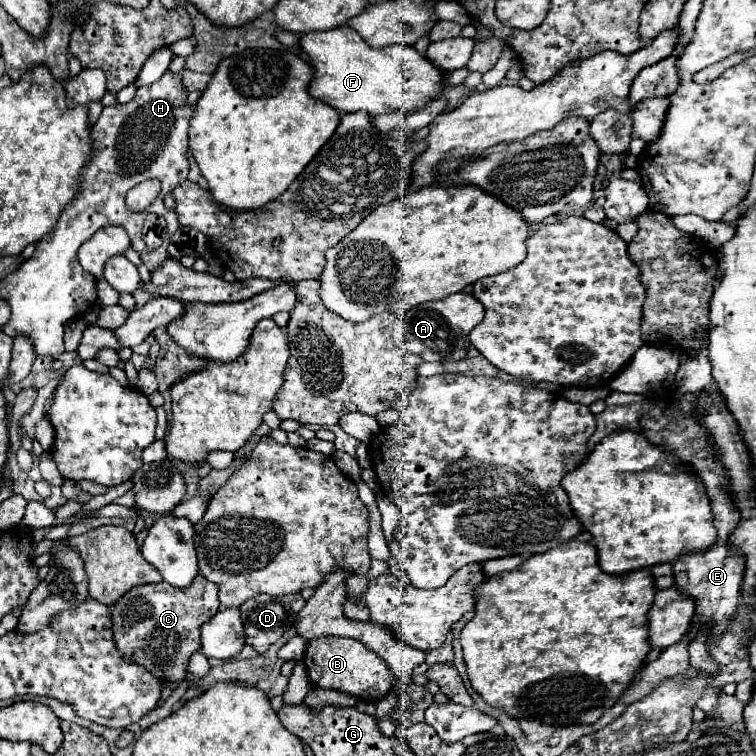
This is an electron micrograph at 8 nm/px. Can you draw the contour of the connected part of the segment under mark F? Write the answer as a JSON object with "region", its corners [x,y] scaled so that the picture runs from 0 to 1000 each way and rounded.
{"region":[[[462,33],[403,44],[396,49],[396,62],[409,75],[414,91],[414,104],[406,118],[409,126],[454,149],[485,147],[496,155],[522,144],[557,144],[562,136],[581,128],[589,115],[583,91],[562,78],[549,62],[512,60],[493,65]]]}

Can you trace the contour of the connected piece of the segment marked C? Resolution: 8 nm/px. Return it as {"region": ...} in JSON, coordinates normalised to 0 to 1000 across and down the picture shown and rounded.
{"region":[[[258,763],[253,776],[234,779],[218,769],[202,771],[202,774],[187,774],[181,779],[173,779],[155,800],[147,803],[149,811],[149,840],[155,858],[160,866],[181,874],[192,885],[200,885],[205,896],[216,896],[224,903],[239,903],[247,893],[247,877],[250,869],[266,858],[266,827],[274,824],[284,811],[290,808],[290,792],[287,792],[287,774],[269,769],[269,763]]]}

